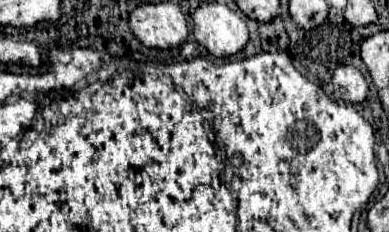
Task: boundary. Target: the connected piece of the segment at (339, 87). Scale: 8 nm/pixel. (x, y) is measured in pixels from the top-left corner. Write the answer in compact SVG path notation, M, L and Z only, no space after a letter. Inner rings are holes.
M339 65L335 69L333 87L335 87L335 97L343 99L345 103L361 103L367 99L369 93L369 83L361 75L361 71L349 65Z

